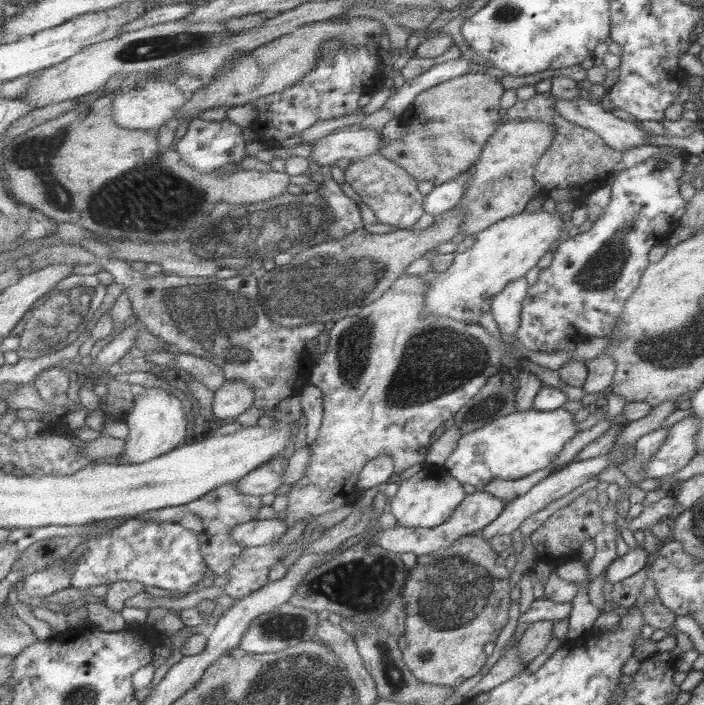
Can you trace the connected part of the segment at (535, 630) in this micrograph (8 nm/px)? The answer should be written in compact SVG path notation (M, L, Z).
M539 620L539 622L527 624L525 632L520 634L520 638L516 642L516 656L525 668L537 654L541 654L549 639L553 638L551 629L552 621Z

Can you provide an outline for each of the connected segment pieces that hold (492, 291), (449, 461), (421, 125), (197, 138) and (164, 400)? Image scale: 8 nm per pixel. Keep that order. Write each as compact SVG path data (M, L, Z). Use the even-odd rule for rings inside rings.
M542 209L532 212L523 210L519 214L497 221L479 234L462 237L455 250L454 264L446 272L439 273L436 279L429 282L429 289L425 295L427 312L431 312L435 316L447 316L451 320L469 322L469 324L479 322L479 318L485 312L490 312L493 297L501 293L501 290L504 290L509 282L513 282L515 278L524 277L529 269L536 266L539 258L549 251L551 242L559 238L563 227L562 218L555 210L550 213Z
M561 408L551 411L532 409L515 411L499 417L489 422L487 426L461 436L456 448L446 459L444 469L457 480L472 485L476 490L487 486L492 480L523 478L527 474L535 473L549 465L557 457L557 453L561 451L561 447L567 442L567 439L571 439L575 433L579 433L577 422L573 421L572 418L571 412Z
M473 70L420 92L409 110L413 118L405 120L406 133L398 140L383 139L380 154L407 170L418 182L431 181L437 186L452 182L455 178L459 179L461 175L475 167L482 151L489 143L489 138L500 127L499 116L502 111L499 108L499 101L504 90L499 78L482 70Z
M229 117L223 121L197 118L191 120L185 136L177 142L175 148L181 154L181 159L197 173L213 173L221 170L225 164L239 163L248 157L246 145L243 128L234 124Z
M160 387L135 388L134 406L128 412L126 423L129 428L125 454L129 464L152 461L175 450L184 442L191 420L185 418L185 408L181 400L170 390Z

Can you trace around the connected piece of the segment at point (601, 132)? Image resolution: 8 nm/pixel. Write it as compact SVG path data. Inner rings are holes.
M555 97L553 107L563 119L581 129L593 132L606 146L617 153L647 145L646 138L651 135L641 130L635 122L615 118L609 110L604 110L599 102L591 99L577 97L561 100Z

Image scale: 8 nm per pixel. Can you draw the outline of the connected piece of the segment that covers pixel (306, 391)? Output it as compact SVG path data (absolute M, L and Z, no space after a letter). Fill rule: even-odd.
M309 382L303 388L301 393L301 404L308 420L306 424L306 442L309 445L315 444L319 433L321 433L321 425L323 425L324 418L324 400L323 391L313 382Z

